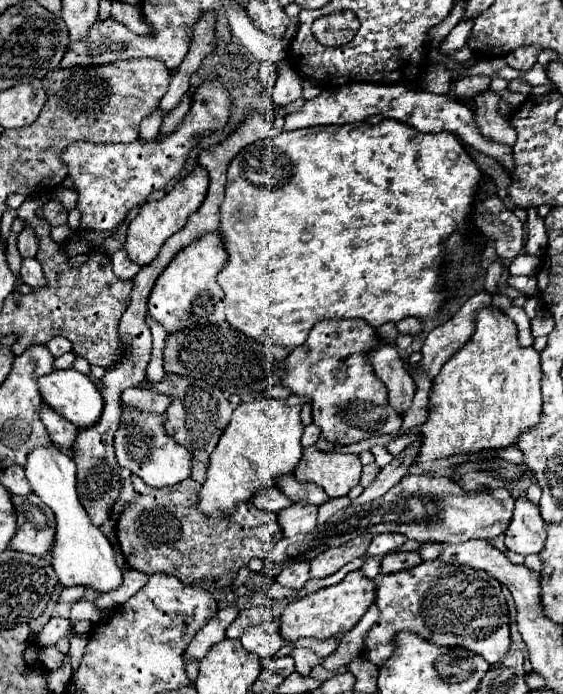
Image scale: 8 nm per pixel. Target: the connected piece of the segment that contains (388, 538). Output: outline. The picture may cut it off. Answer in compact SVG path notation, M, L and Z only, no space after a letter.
M380 534L372 540L370 548L366 550L366 556L384 556L388 552L394 552L398 548L402 548L402 544L406 542L406 536L400 534Z

